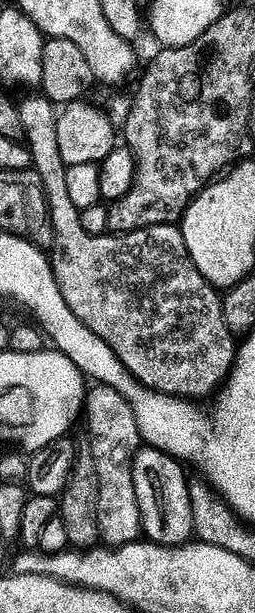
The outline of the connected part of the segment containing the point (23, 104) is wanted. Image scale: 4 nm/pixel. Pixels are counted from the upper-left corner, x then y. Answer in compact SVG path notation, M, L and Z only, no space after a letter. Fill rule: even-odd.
M33 93L30 99L20 100L21 120L25 130L24 140L32 155L32 170L37 172L49 202L49 216L53 222L53 246L51 262L53 276L63 293L63 301L127 365L138 381L160 395L172 395L174 399L202 401L218 394L219 388L229 378L233 364L237 362L238 344L227 329L221 308L222 296L195 269L195 261L187 253L187 241L180 226L168 223L147 229L132 231L130 235L106 233L91 236L83 229L81 212L67 194L67 173L63 157L59 154L58 108L44 94Z

